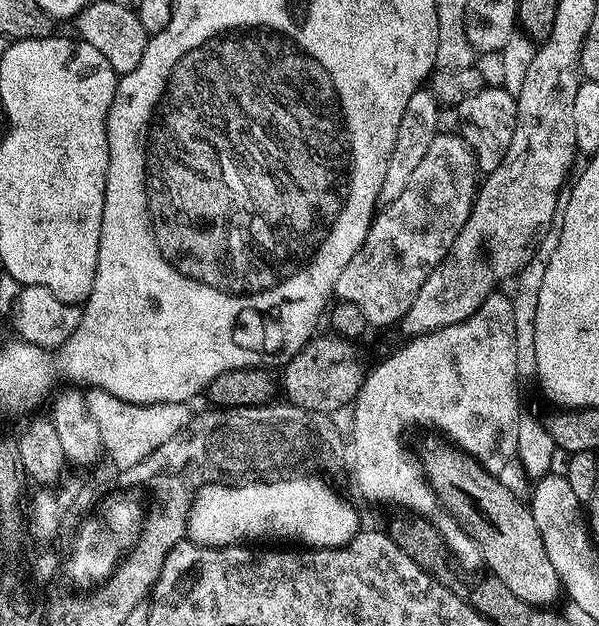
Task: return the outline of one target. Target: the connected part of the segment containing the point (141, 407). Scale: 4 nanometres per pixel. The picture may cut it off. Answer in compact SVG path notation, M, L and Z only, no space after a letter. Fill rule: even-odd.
M95 389L89 390L86 398L94 421L98 421L104 450L110 454L110 459L112 455L113 461L120 469L138 465L143 459L150 457L154 453L154 449L158 449L158 445L166 445L166 441L170 441L170 437L177 435L192 420L194 414L193 408L190 409L191 406L188 403L131 403L130 401L122 401L105 391Z

